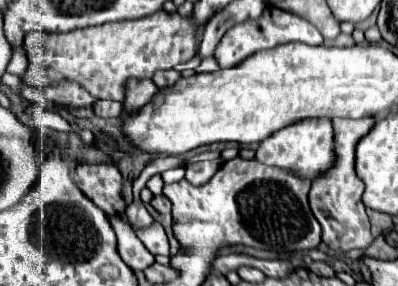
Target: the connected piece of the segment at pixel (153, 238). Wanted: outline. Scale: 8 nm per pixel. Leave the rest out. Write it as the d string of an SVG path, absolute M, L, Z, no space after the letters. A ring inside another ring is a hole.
M155 222L153 226L149 228L141 228L141 230L135 230L139 240L145 244L145 248L151 252L151 254L165 254L169 256L169 242L167 242L167 234L163 230L163 226L159 222Z

